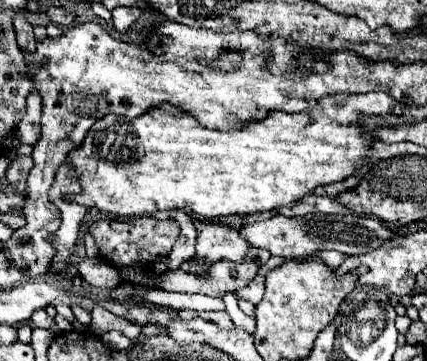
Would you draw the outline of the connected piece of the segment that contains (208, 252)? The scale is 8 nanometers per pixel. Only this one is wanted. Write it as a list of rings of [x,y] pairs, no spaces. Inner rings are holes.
[[[195,221],[197,229],[197,253],[193,261],[241,261],[249,251],[249,243],[239,237],[239,231],[219,223]]]

